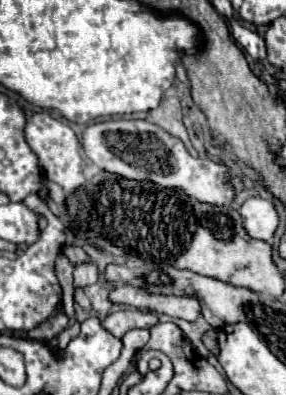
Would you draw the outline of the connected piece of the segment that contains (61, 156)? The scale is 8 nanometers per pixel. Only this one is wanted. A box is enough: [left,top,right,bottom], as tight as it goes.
[25,113,85,195]

